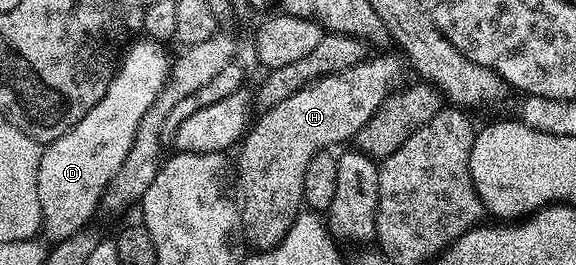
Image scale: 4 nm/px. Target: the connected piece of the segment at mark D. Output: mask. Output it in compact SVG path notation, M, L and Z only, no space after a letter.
M148 37L130 43L105 96L83 121L42 150L37 191L41 194L43 231L50 235L50 240L71 237L71 233L90 226L89 218L98 214L107 185L119 173L135 141L139 121L171 78L171 55L169 59L165 47L164 42Z

